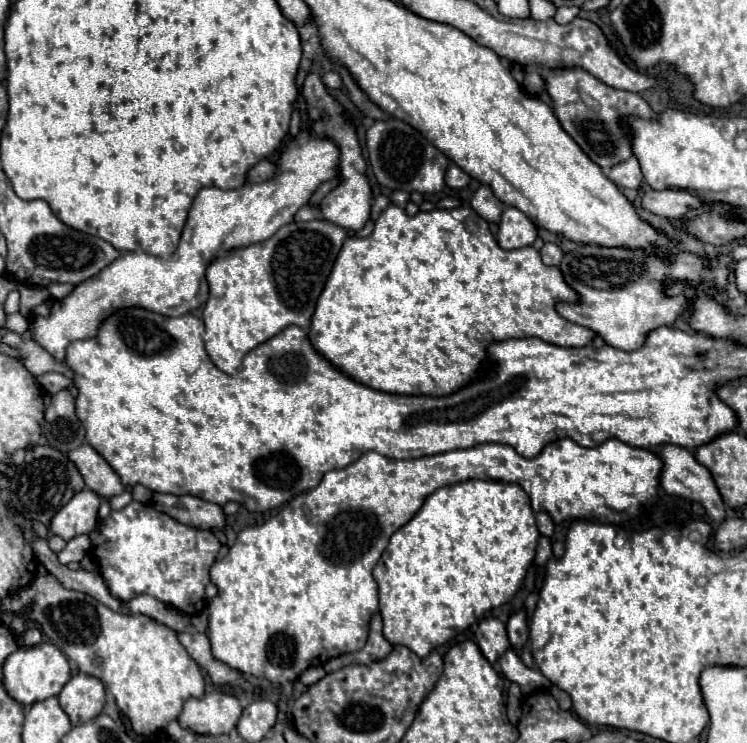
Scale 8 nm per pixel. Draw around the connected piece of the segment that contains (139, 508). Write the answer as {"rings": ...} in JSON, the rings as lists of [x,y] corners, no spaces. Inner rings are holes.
{"rings":[[[133,500],[123,510],[113,510],[107,518],[99,518],[89,538],[89,554],[117,600],[149,594],[183,614],[195,616],[203,612],[209,568],[221,548],[221,542],[211,530],[181,524],[149,504]]]}

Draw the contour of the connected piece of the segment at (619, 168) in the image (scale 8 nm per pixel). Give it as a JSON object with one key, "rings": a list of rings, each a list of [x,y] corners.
{"rings":[[[631,156],[625,162],[619,162],[617,166],[613,166],[609,172],[609,178],[621,188],[639,188],[643,174],[641,174],[639,162],[635,160],[635,156]]]}

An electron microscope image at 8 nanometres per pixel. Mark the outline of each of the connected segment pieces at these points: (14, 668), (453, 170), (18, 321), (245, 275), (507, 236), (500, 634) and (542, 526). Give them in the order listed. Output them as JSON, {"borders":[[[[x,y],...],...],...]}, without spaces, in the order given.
{"borders":[[[[41,642],[29,648],[19,648],[7,658],[5,668],[3,668],[5,688],[21,704],[35,704],[51,696],[57,696],[69,678],[71,674],[69,674],[69,662],[65,654],[49,642]]],[[[451,164],[451,168],[447,170],[447,186],[459,190],[459,188],[465,188],[467,184],[469,184],[469,176],[461,168]]],[[[21,314],[7,316],[7,330],[21,334],[21,332],[25,332],[25,330],[27,330],[27,326],[29,326],[29,322],[27,322],[27,320],[25,320]]],[[[325,220],[291,222],[265,242],[231,250],[225,258],[213,260],[205,272],[209,300],[203,308],[205,350],[213,364],[235,374],[243,356],[283,328],[295,324],[307,330],[315,300],[331,274],[331,264],[347,238],[347,230]]],[[[509,206],[503,212],[503,218],[499,224],[499,234],[497,234],[499,246],[505,250],[523,248],[523,246],[531,246],[535,238],[537,238],[537,230],[531,224],[531,220],[521,210]]],[[[485,618],[479,622],[479,628],[475,632],[475,638],[481,652],[487,656],[487,660],[493,664],[499,660],[499,656],[511,646],[507,640],[505,624],[497,618]]],[[[539,512],[539,514],[537,514],[537,528],[539,528],[539,532],[543,534],[543,536],[552,537],[555,524],[547,512]]]]}

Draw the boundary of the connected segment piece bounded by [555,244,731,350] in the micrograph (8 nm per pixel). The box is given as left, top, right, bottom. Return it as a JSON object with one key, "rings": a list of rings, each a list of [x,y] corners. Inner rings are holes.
{"rings":[[[583,244],[577,250],[567,252],[559,264],[565,282],[577,292],[577,300],[559,300],[555,304],[555,310],[565,320],[593,330],[613,348],[639,348],[639,344],[643,344],[643,336],[647,336],[651,328],[673,324],[689,306],[685,296],[669,298],[663,294],[663,278],[667,278],[669,272],[673,272],[673,278],[677,280],[691,280],[693,284],[713,282],[723,288],[727,284],[729,262],[729,256],[717,256],[709,266],[705,266],[703,258],[699,258],[697,254],[679,252],[675,256],[675,264],[665,264],[665,260],[655,256],[653,252]]]}

